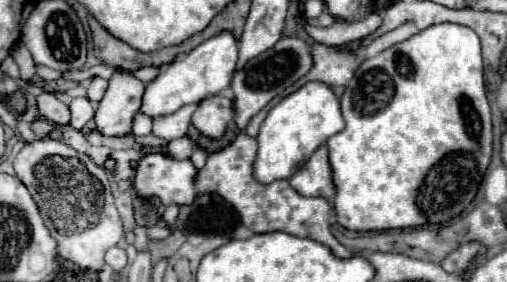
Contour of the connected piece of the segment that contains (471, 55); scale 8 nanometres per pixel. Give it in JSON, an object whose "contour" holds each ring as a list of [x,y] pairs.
{"contour":[[[441,23],[423,29],[421,33],[377,53],[375,57],[363,61],[357,69],[355,77],[351,79],[349,87],[341,97],[341,109],[345,119],[345,129],[331,135],[327,139],[329,147],[329,163],[333,167],[333,181],[337,187],[335,195],[335,211],[337,223],[351,231],[385,231],[385,229],[403,229],[403,227],[417,227],[425,223],[445,223],[451,217],[459,215],[469,203],[473,201],[477,187],[483,179],[483,173],[491,159],[491,111],[489,101],[485,95],[483,85],[483,61],[481,61],[481,45],[479,37],[473,29],[455,25],[455,23]]]}

